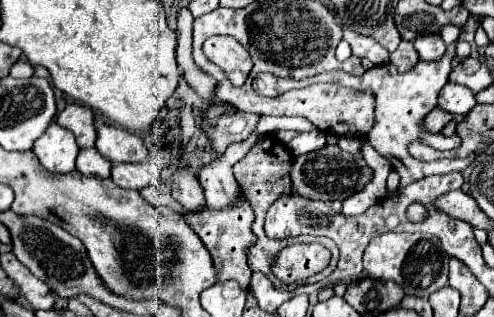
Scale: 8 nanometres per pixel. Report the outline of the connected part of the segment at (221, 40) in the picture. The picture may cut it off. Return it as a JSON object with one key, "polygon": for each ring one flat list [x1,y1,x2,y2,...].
{"polygon":[[211,36,203,44,203,52,211,62,215,62,217,66,221,66,225,70,225,74,229,76,231,82,235,82,235,86,245,84,245,80,253,68,253,62,251,62,251,56,247,54,247,50,239,42,235,42,235,38]]}

